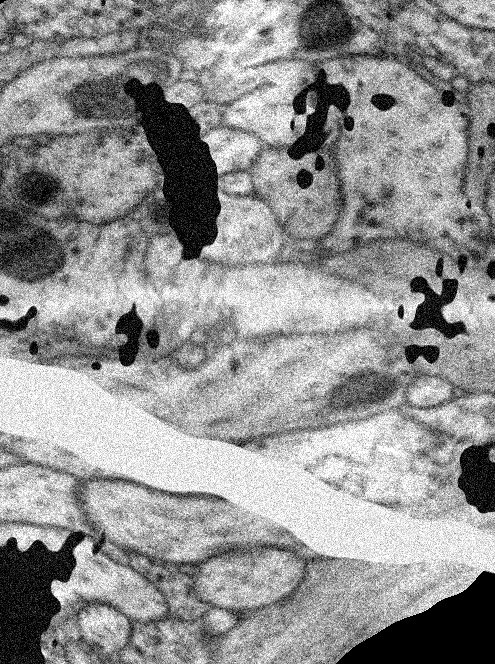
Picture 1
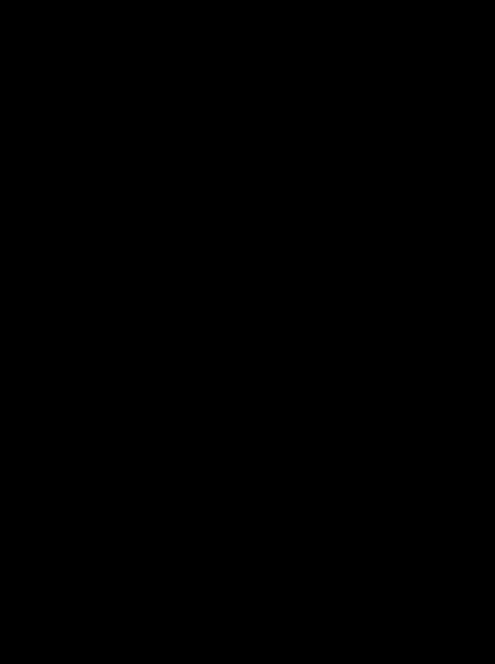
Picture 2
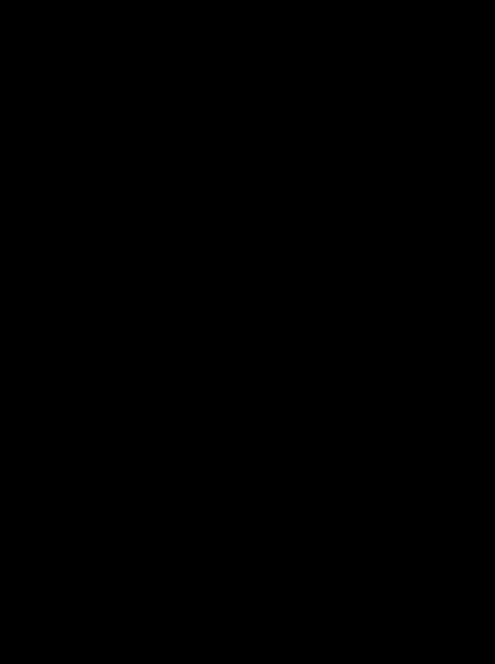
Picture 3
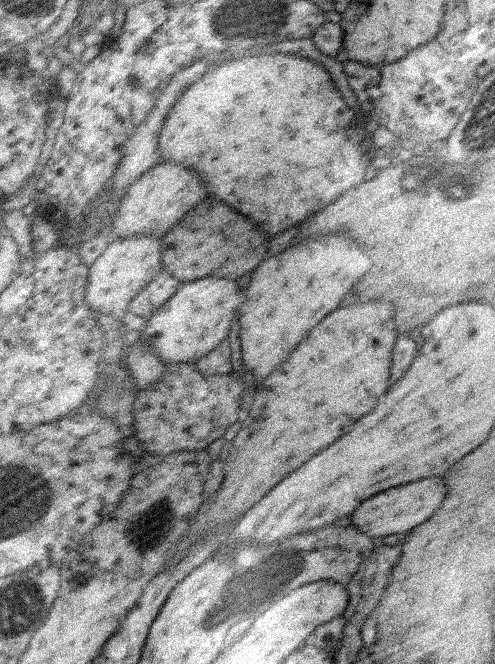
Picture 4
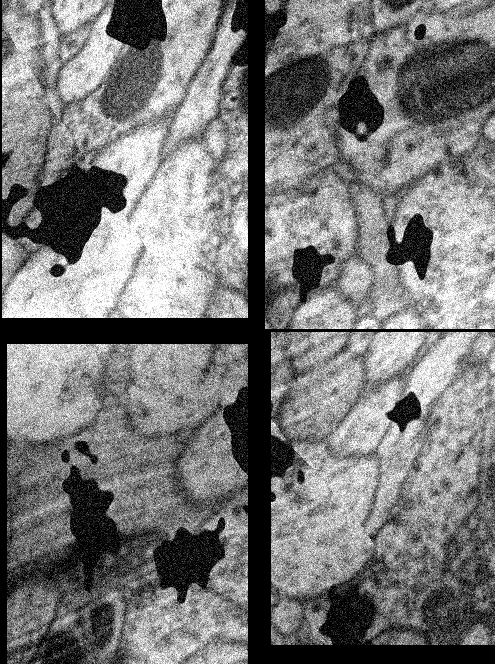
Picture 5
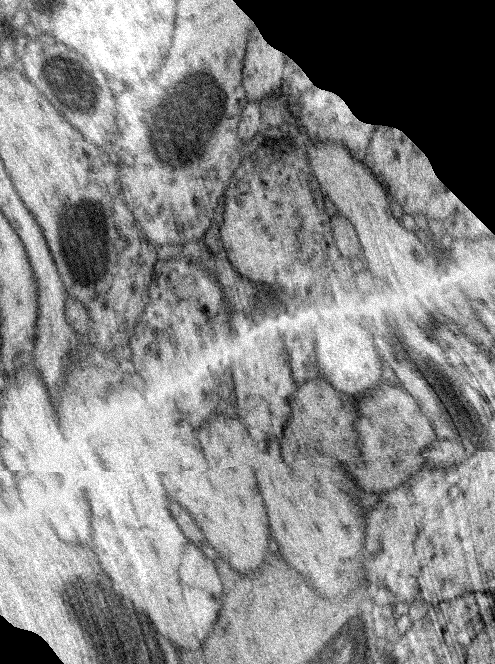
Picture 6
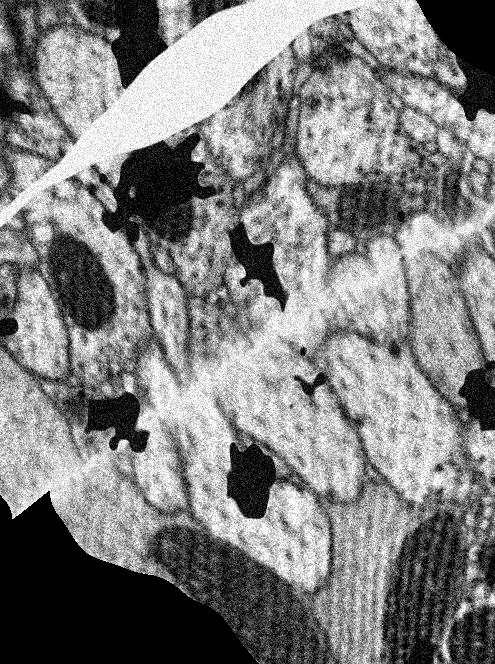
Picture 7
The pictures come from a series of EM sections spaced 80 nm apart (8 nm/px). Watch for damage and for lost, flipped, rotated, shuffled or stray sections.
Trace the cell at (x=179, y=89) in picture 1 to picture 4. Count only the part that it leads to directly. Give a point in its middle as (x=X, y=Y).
(x=11, y=298)

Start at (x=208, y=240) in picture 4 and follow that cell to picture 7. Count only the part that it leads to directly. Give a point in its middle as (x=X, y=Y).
(x=444, y=335)

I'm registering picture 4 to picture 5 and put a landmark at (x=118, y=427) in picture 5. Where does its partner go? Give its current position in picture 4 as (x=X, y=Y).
(x=413, y=306)

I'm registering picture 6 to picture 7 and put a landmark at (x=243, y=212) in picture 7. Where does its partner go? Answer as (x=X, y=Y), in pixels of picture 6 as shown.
(x=159, y=271)

